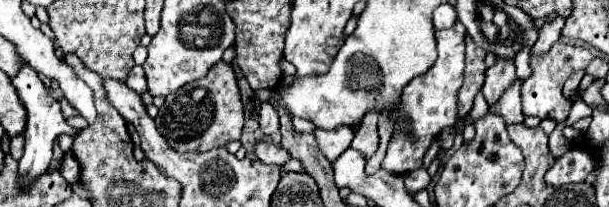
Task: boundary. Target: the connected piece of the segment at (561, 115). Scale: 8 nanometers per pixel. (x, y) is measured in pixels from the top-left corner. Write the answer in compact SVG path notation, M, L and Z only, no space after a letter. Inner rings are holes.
M557 41L551 45L551 49L547 53L541 55L531 55L529 65L531 65L531 75L527 79L523 79L521 85L521 99L523 99L523 113L525 115L533 115L539 119L555 119L557 123L567 121L567 115L573 107L573 103L579 99L579 91L573 95L573 99L567 99L563 95L563 85L565 81L577 73L577 71L585 71L587 65L593 61L593 55L579 45L569 45L563 41Z

